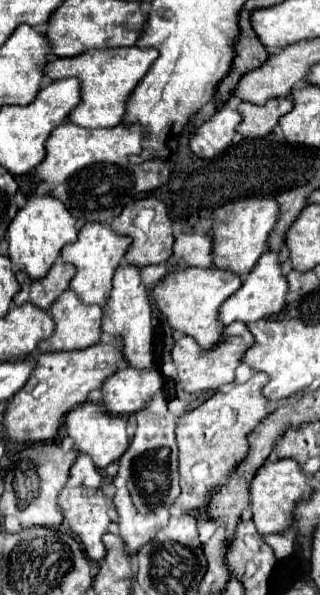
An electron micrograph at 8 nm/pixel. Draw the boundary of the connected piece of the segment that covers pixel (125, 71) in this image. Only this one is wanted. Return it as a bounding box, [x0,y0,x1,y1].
[43,48,157,128]

